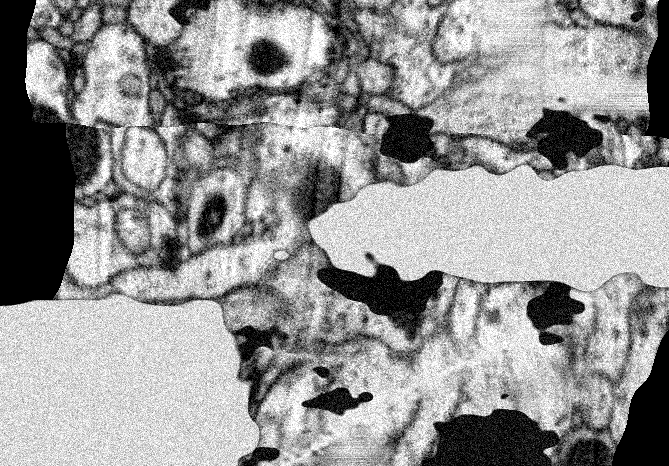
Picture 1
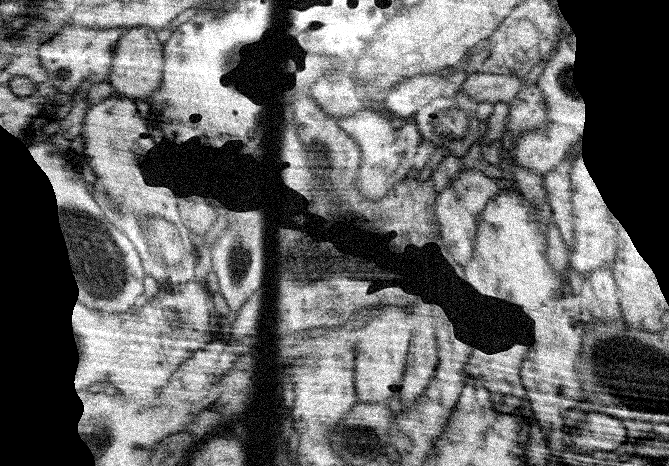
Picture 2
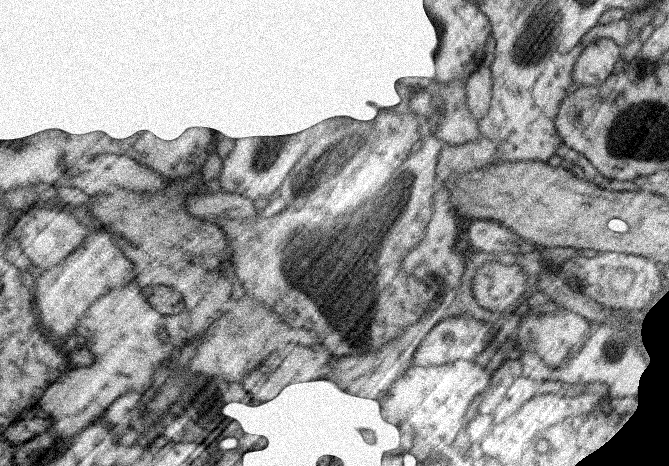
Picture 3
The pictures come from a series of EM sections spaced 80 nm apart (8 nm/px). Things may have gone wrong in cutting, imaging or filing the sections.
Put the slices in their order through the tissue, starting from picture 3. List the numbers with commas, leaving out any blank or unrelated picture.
3, 2, 1

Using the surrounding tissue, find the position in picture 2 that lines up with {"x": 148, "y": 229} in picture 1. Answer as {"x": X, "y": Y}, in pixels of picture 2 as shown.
{"x": 192, "y": 314}

